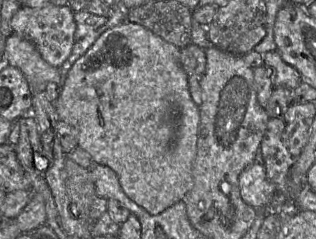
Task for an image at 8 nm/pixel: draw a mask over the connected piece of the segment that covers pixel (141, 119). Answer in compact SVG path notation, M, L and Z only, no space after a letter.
M123 22L105 30L93 45L80 57L67 73L65 82L59 91L54 108L59 120L70 124L77 132L78 146L85 150L96 164L108 166L117 174L120 185L126 195L152 215L157 215L178 201L182 201L193 186L192 167L197 153L197 138L200 123L200 106L192 99L188 75L180 62L180 48L154 34L141 25Z

